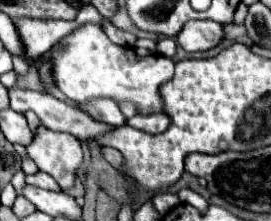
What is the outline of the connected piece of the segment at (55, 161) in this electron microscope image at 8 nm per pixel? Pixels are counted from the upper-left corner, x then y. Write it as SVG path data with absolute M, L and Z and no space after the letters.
M41 124L35 132L33 144L27 146L27 152L37 162L39 170L43 170L55 178L55 182L61 186L61 190L71 190L75 186L77 170L83 164L83 148L81 148L81 142L77 138L73 138L71 134L65 134L65 132L49 130Z

